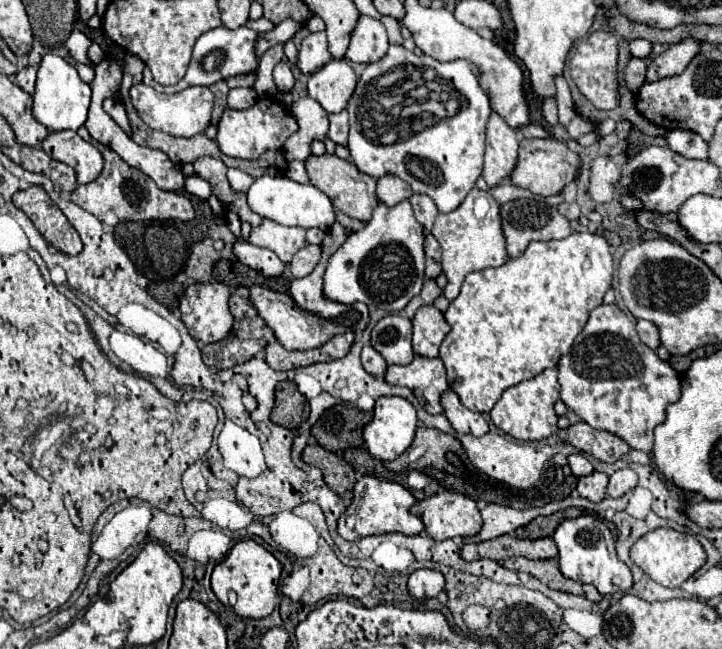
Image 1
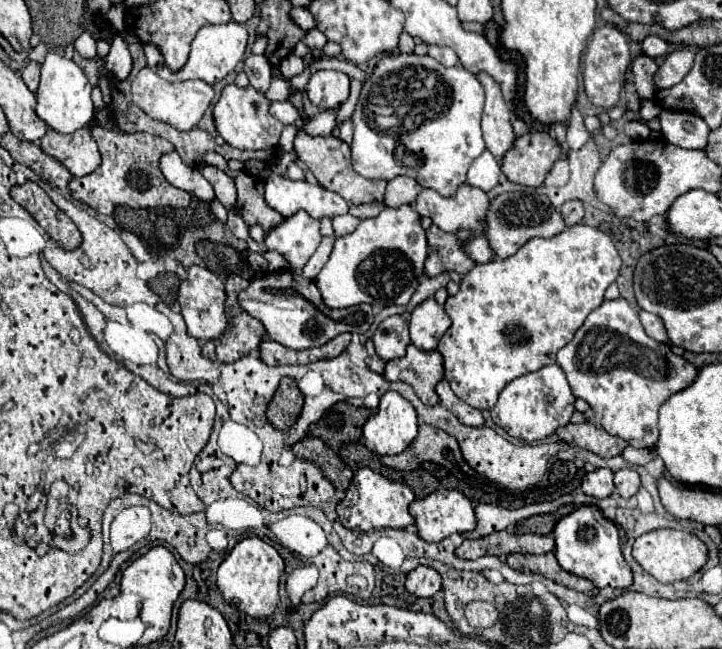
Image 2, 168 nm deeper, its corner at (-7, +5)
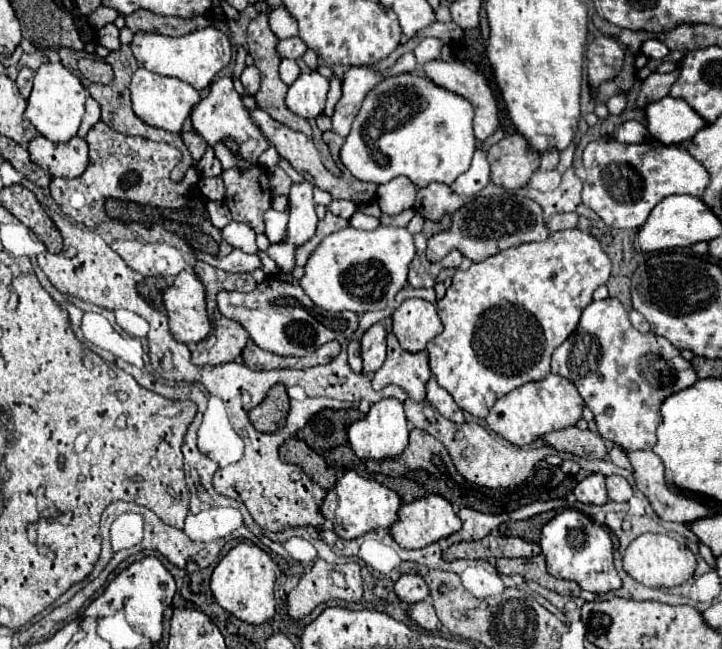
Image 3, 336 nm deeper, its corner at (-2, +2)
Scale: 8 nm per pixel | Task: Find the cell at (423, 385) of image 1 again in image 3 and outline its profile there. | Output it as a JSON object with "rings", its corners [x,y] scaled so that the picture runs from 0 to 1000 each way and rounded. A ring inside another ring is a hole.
{"rings":[[[536,515],[536,555],[517,576],[517,598],[528,601],[539,592],[555,595],[566,613],[586,619],[589,616],[589,589],[594,586],[597,570],[591,558],[591,542],[569,545],[558,539],[547,515]]]}

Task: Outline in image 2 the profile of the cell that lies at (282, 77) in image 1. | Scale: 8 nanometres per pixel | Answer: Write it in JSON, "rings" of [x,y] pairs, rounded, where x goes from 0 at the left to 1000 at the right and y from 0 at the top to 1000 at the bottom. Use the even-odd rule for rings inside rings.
{"rings":[[[404,82],[388,94],[388,112],[391,112],[391,119],[396,119],[396,122],[402,122],[402,119],[418,112],[418,109],[421,109],[418,91],[410,88],[410,85],[404,85]]]}

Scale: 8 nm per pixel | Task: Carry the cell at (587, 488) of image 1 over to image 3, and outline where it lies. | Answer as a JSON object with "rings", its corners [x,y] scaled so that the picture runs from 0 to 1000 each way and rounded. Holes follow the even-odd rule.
{"rings":[[[819,730],[810,740],[805,740],[796,755],[794,755],[796,767],[807,777],[838,777],[841,767],[841,755],[838,755],[838,733],[835,730]]]}

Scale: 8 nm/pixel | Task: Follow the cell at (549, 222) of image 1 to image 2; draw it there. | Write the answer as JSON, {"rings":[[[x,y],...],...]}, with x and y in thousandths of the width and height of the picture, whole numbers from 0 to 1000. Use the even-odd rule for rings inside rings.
{"rings":[[[712,294],[712,297],[690,300],[679,313],[679,325],[673,337],[673,362],[690,399],[709,396],[737,365],[767,365],[781,353],[784,344],[776,325],[765,319],[765,313],[759,313],[756,300],[745,300],[742,294]]]}

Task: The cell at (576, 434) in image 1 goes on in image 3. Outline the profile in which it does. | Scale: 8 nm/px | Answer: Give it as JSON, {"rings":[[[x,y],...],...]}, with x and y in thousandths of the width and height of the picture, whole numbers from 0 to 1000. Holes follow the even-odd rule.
{"rings":[[[799,656],[783,659],[783,663],[769,663],[752,672],[755,684],[766,687],[769,693],[791,696],[796,703],[824,709],[824,706],[838,706],[841,690],[835,684],[835,675],[819,663],[802,663]]]}

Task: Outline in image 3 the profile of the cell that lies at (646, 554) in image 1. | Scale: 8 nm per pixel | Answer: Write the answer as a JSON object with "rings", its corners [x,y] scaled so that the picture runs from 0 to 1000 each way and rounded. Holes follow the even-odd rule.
{"rings":[[[888,823],[880,829],[863,854],[866,881],[891,903],[902,906],[935,906],[949,900],[963,881],[963,857],[954,844],[940,838],[924,823]]]}

